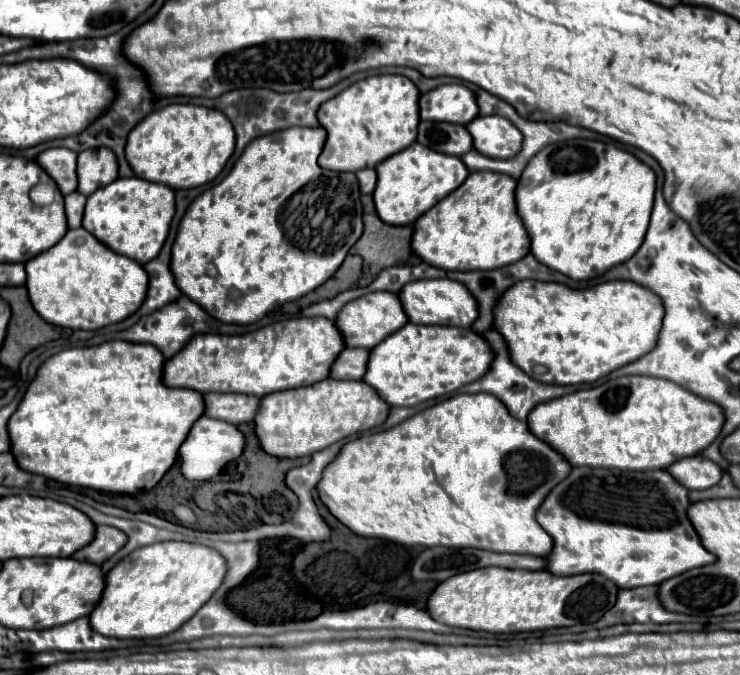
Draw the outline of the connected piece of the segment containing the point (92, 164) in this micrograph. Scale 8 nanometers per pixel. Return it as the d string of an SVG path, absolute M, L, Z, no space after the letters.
M109 148L83 150L77 156L79 192L89 196L97 188L111 184L117 178L117 158Z

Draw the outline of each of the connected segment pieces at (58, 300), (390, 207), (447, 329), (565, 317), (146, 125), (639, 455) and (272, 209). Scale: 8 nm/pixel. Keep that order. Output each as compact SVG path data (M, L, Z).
M85 228L69 230L55 246L31 258L25 264L25 270L27 270L25 286L27 286L31 304L35 306L35 312L47 322L55 326L71 328L71 330L99 330L103 326L121 322L141 306L147 294L147 272L143 270L143 266L131 258L125 258L113 252L109 246L99 242Z
M413 142L409 148L389 156L377 168L377 186L373 192L373 202L379 218L391 226L407 226L413 224L423 212L435 206L449 192L459 188L463 180L469 176L467 166L457 156L447 156L427 146L419 146Z
M407 322L381 344L371 348L367 374L363 382L369 384L381 400L389 406L417 406L429 398L437 398L459 390L491 366L493 352L489 344L471 328L453 326L419 326Z
M521 280L517 282L515 286L511 286L507 292L503 292L503 296L499 296L497 304L493 306L493 328L497 332L501 332L501 336L505 338L507 342L507 350L509 350L509 356L511 356L511 362L521 368L527 376L531 376L533 380L537 382L543 382L543 384L591 384L595 380L599 380L601 376L607 376L609 372L641 358L643 354L647 354L649 350L655 348L655 342L657 342L657 334L661 330L661 320L663 320L663 304L661 300L645 290L643 286L635 284L635 282L627 282L627 280L615 280L615 282L605 282L605 284L597 284L597 286L591 286L591 288L585 288L585 290L573 290L565 284L555 284L555 282L539 282L539 280Z
M169 104L147 114L127 136L127 162L135 176L171 188L195 188L215 180L235 148L235 130L229 118L213 108Z
M621 376L535 406L527 424L539 440L563 454L571 466L655 470L707 448L721 432L723 412L675 382L651 376Z
M321 126L287 128L255 138L231 172L217 186L197 196L187 208L171 250L171 272L179 290L213 318L227 324L253 324L273 308L303 298L337 272L349 248L359 240L363 232L359 184L355 174L319 168L317 156L325 138L327 132Z

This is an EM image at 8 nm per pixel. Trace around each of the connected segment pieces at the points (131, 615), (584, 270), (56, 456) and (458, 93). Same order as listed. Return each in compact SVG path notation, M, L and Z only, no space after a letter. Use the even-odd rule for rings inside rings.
M157 542L155 546L143 546L127 558L119 560L105 576L105 590L99 606L89 614L91 628L109 638L159 638L175 632L185 624L195 610L199 610L219 588L225 576L225 560L213 548L191 542Z
M565 140L539 150L525 166L517 188L517 214L531 238L531 254L571 280L591 280L631 258L643 244L653 208L655 174L633 154L599 140Z
M123 340L89 348L69 348L47 358L29 384L7 430L17 466L71 486L113 494L135 494L153 488L173 466L191 424L203 414L203 398L195 390L167 388L161 382L163 354L151 344Z
M443 84L435 90L421 94L419 116L421 120L467 124L479 114L475 94L461 84Z

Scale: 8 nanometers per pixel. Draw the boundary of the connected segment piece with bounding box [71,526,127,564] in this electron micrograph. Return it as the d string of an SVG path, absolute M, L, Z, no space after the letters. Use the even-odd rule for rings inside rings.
M97 526L93 542L89 542L81 550L77 550L71 558L101 564L109 556L113 556L125 542L127 542L127 536L121 530L117 530L113 526Z

